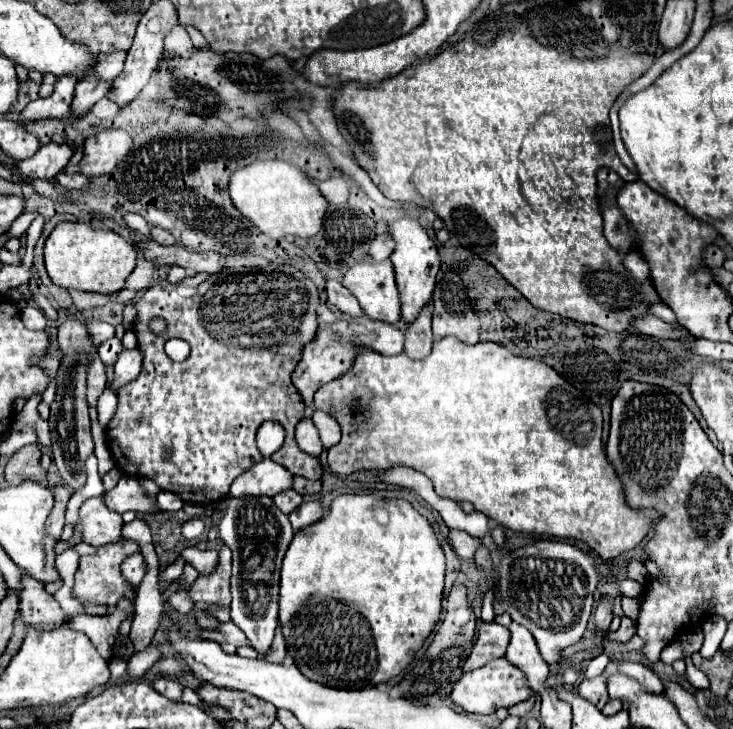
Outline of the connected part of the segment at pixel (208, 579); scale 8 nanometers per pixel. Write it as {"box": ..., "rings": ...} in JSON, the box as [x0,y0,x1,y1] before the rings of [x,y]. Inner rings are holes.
{"box":[189,545,232,604],"rings":[[[226,545],[219,550],[219,566],[215,574],[211,576],[199,576],[195,584],[191,586],[189,594],[193,602],[205,602],[205,604],[231,604],[231,592],[229,592],[229,578],[232,571],[232,551]]]}

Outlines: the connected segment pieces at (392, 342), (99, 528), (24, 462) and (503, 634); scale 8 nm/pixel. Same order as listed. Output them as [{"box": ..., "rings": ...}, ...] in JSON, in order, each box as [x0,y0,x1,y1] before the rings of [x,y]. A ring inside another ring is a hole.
[{"box":[293,316,403,406],"rings":[[[363,316],[359,320],[345,318],[345,320],[337,320],[333,324],[325,324],[325,322],[319,324],[317,338],[303,348],[301,362],[297,364],[297,368],[293,372],[293,384],[299,390],[299,394],[303,396],[307,406],[313,404],[313,394],[317,392],[319,386],[335,380],[337,376],[343,376],[353,366],[355,352],[359,352],[359,348],[369,348],[369,350],[381,352],[385,356],[395,356],[395,354],[403,352],[403,330],[397,326],[391,326],[391,324],[369,320],[367,316]]]},{"box":[77,498,122,548],"rings":[[[89,498],[81,506],[81,522],[77,528],[83,532],[83,540],[95,548],[121,538],[122,516],[107,508],[105,498]]]},{"box":[5,444,47,486],"rings":[[[37,444],[23,446],[19,452],[15,452],[7,466],[5,466],[5,480],[13,486],[31,480],[31,482],[43,482],[47,480],[47,472],[39,464],[41,450]]]},{"box":[477,622,509,666],"rings":[[[495,622],[491,624],[481,624],[479,626],[479,636],[477,636],[477,656],[481,658],[481,666],[485,666],[489,660],[493,658],[501,658],[505,656],[505,650],[507,650],[507,644],[509,644],[509,628],[505,626],[499,626]]]}]

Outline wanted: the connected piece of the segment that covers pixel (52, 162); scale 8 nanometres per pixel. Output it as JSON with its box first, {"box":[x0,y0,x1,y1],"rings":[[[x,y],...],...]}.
{"box":[17,144,73,180],"rings":[[[45,144],[39,148],[37,154],[33,154],[31,158],[23,160],[17,164],[17,178],[21,180],[21,176],[27,178],[55,178],[71,160],[73,156],[73,148],[67,144]]]}

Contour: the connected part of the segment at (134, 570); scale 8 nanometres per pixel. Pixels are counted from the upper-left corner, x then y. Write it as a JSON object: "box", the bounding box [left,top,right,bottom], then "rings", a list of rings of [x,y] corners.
{"box":[123,554,145,586],"rings":[[[133,554],[129,556],[123,566],[123,576],[133,584],[133,586],[139,586],[141,580],[143,580],[143,574],[145,574],[145,562],[143,562],[143,556],[141,554]]]}

